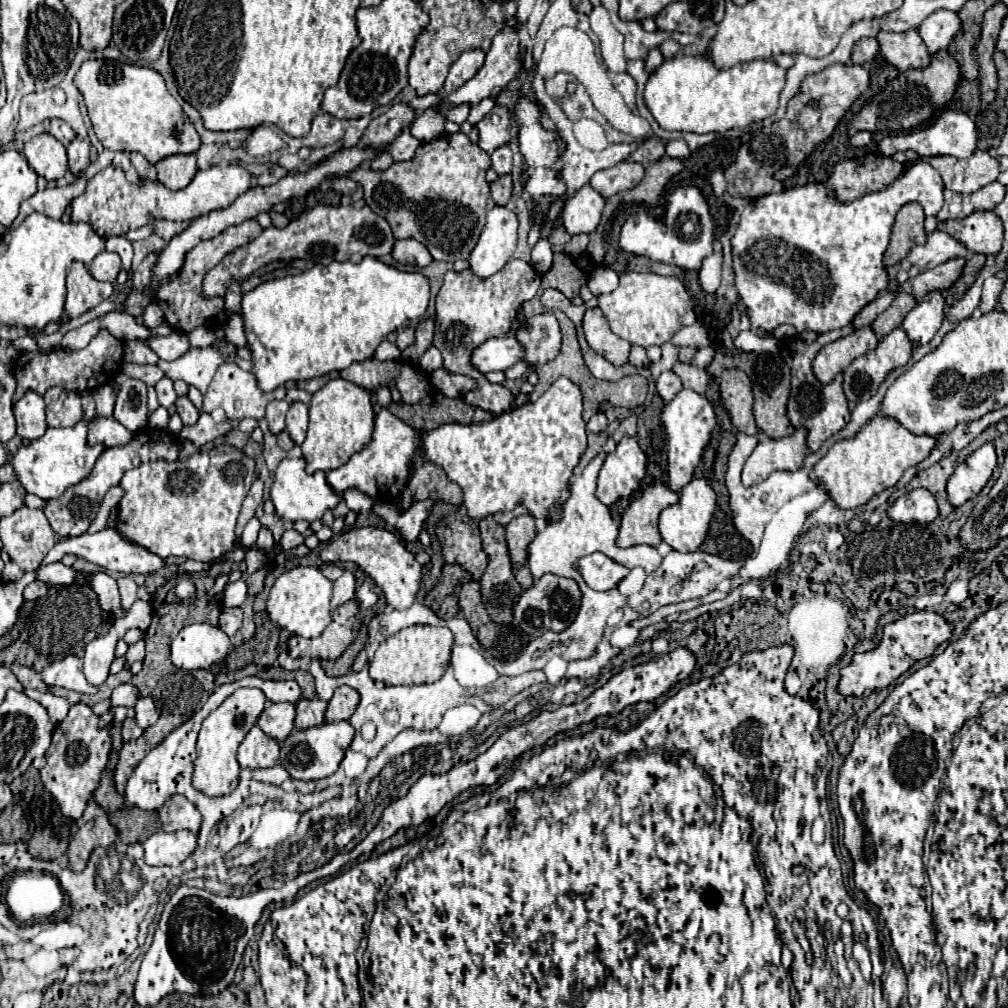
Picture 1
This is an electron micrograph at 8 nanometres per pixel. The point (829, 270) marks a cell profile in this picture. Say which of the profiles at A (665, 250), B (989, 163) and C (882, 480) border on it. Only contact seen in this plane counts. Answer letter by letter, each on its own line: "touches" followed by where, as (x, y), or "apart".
A: apart
B: touches (937, 171)
C: apart

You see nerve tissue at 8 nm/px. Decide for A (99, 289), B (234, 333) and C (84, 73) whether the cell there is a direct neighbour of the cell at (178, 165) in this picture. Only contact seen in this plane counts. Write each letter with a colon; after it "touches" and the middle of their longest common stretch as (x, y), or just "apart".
A: apart
B: apart
C: touches (172, 155)

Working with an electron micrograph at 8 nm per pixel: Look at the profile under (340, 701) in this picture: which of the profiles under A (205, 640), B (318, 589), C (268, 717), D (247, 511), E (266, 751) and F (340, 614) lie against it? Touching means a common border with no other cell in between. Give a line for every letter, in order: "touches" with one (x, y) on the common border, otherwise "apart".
A: apart
B: apart
C: apart
D: apart
E: apart
F: apart

